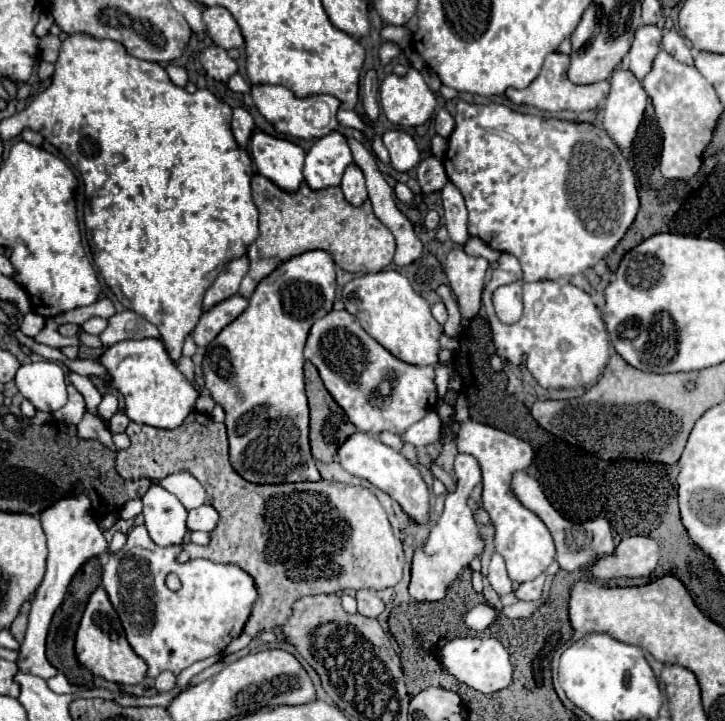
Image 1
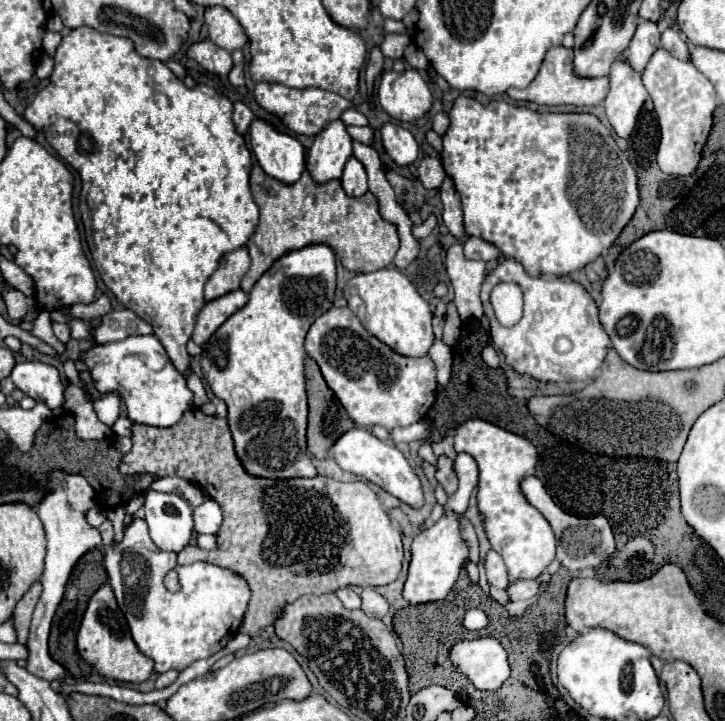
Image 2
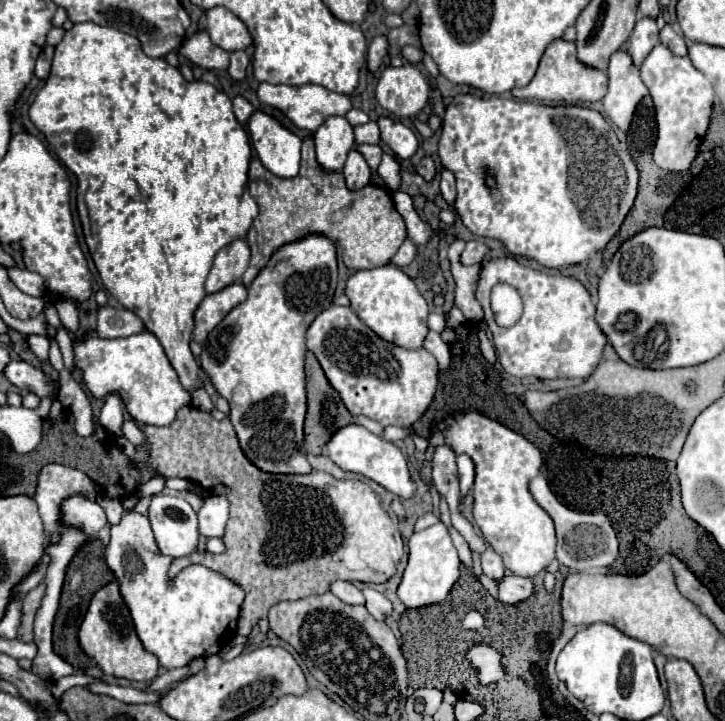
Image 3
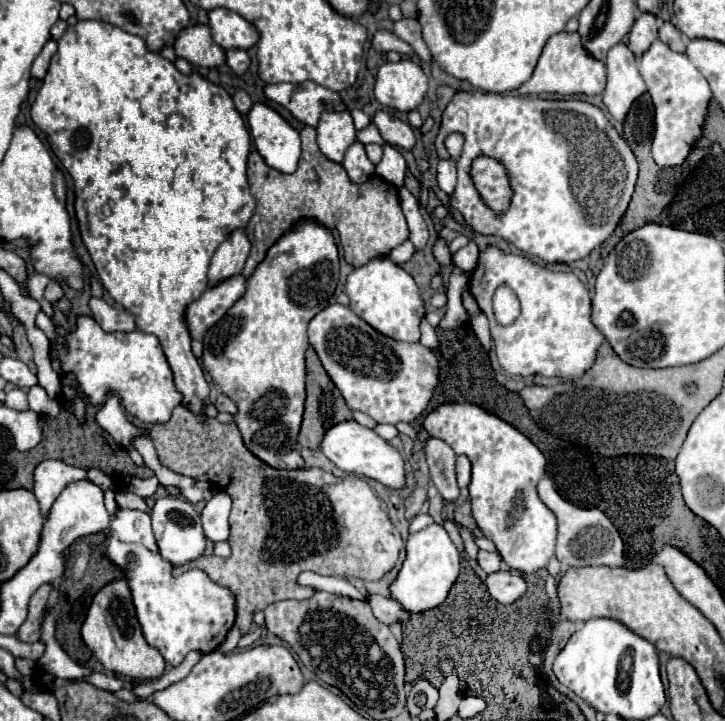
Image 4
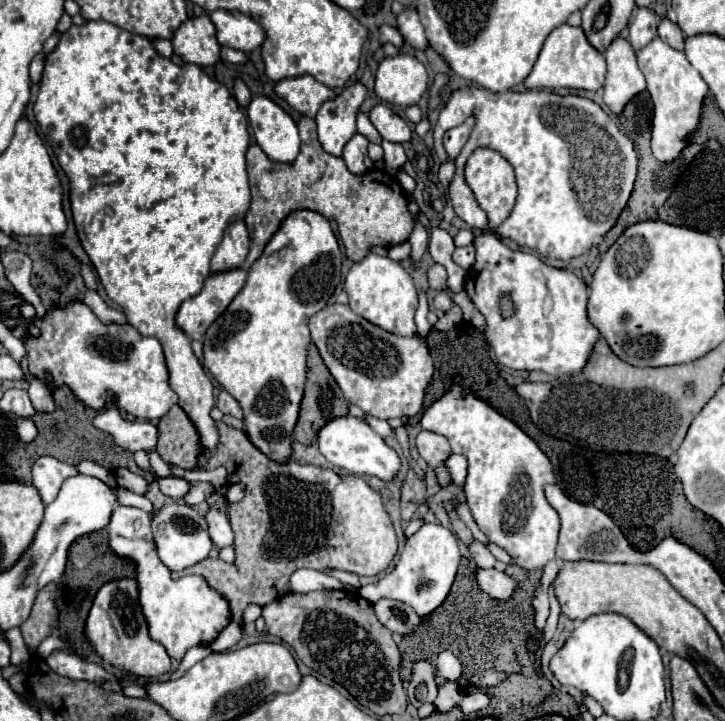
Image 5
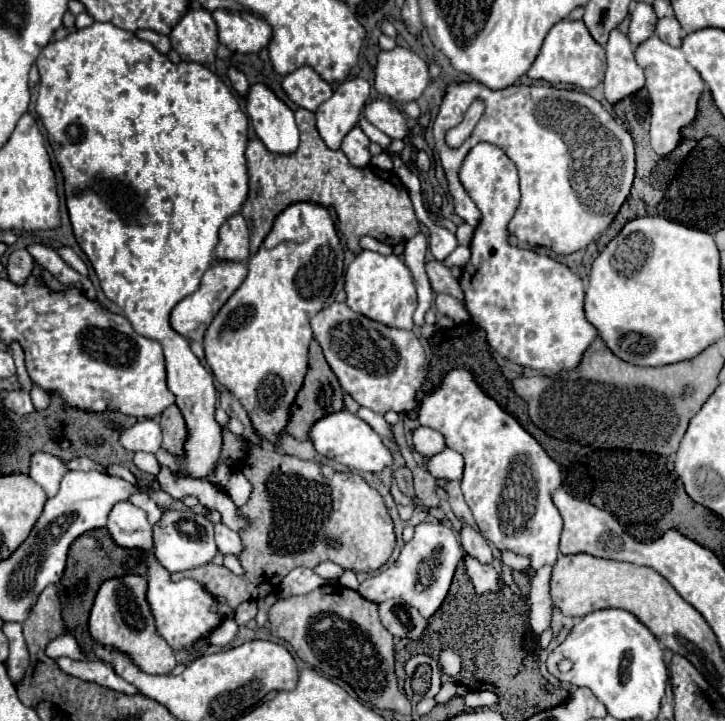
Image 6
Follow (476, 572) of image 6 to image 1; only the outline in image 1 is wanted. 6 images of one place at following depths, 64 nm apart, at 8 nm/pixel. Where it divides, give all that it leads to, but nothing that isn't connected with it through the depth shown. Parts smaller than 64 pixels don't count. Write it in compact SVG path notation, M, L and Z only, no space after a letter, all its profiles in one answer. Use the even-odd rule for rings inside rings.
M544 574L538 576L536 580L530 580L530 582L522 582L514 594L518 600L538 600L542 596L542 584L544 584Z

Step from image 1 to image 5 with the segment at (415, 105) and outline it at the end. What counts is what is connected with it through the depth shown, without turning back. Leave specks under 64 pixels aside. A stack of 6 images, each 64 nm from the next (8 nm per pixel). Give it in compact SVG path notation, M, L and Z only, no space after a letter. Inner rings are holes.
M410 54L386 56L376 72L376 94L390 104L418 104L428 88L428 72L424 64Z

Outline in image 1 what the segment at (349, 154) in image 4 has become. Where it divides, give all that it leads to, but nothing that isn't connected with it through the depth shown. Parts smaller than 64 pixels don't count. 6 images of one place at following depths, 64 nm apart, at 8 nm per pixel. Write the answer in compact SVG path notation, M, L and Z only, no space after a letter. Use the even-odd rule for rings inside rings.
M350 164L350 166L346 168L340 188L342 188L342 192L344 192L344 198L346 198L350 204L354 204L354 206L360 206L360 204L368 198L366 184L364 184L364 174L362 174L362 170L360 170L356 164Z

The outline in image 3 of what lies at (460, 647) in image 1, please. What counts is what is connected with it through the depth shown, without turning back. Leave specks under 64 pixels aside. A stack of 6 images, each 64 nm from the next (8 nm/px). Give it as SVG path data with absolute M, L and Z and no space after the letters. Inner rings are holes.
M480 644L480 646L472 646L466 654L466 658L472 662L472 666L478 670L478 678L480 684L490 684L490 682L498 682L504 676L502 670L502 656L498 650L494 650L488 644Z

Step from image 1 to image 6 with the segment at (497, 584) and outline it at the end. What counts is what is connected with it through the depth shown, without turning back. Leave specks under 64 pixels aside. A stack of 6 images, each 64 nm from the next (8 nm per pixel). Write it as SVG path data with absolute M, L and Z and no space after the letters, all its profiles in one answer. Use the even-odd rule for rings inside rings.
M462 522L462 528L460 528L460 542L462 542L462 548L470 556L478 558L482 564L490 564L494 560L492 546L486 542L486 538L476 528L472 528L466 522Z

